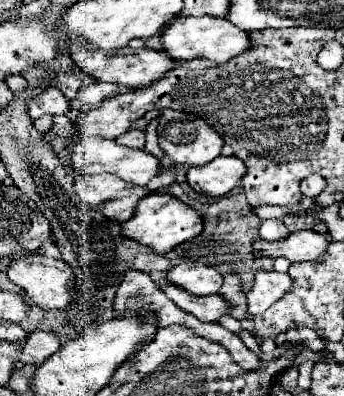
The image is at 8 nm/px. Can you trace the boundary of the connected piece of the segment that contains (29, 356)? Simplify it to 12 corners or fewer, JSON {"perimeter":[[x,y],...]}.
{"perimeter":[[36,330],[22,346],[20,362],[40,366],[60,348],[52,332]]}

